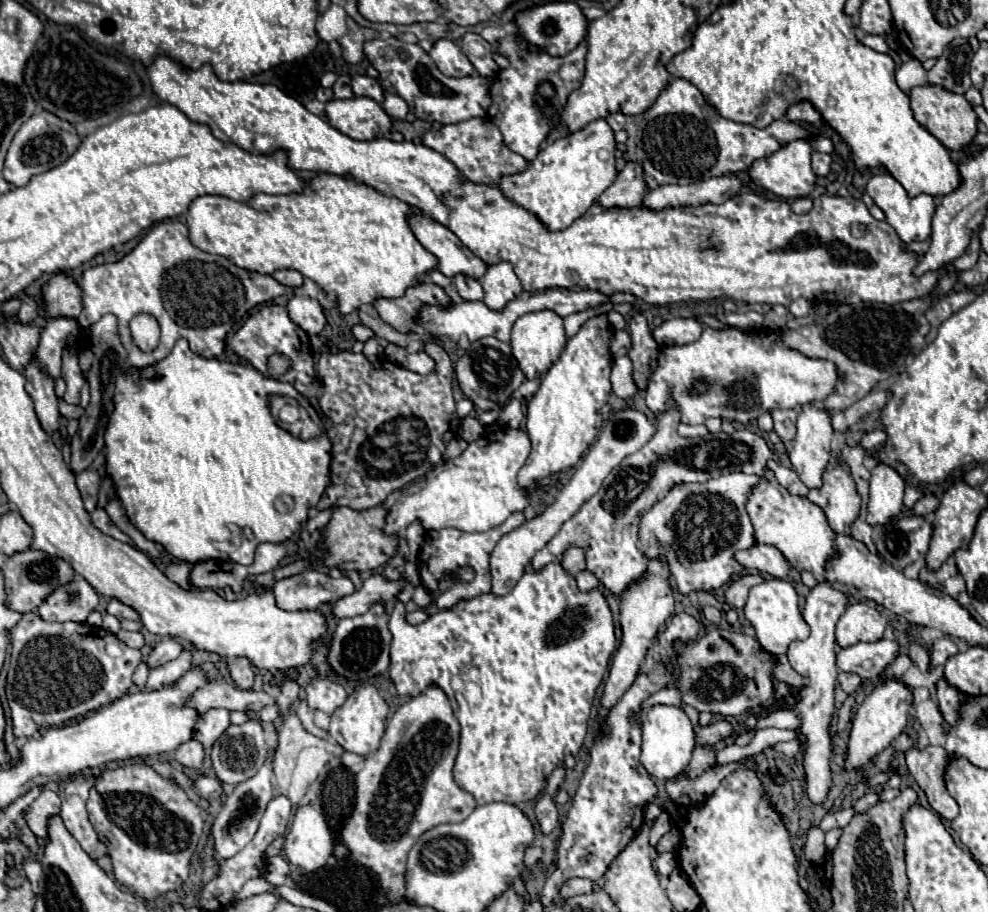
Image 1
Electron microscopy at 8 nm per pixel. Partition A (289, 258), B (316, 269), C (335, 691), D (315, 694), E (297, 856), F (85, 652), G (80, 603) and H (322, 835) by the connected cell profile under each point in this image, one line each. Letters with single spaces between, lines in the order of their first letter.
A B
C D
E H
F
G

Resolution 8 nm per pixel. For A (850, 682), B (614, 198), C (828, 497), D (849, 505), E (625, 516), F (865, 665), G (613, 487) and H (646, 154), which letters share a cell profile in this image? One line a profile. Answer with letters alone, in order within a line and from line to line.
A
B
C D
E G
F
H

